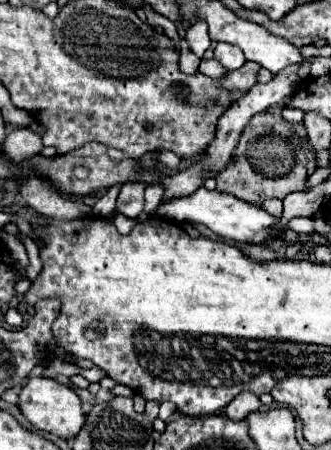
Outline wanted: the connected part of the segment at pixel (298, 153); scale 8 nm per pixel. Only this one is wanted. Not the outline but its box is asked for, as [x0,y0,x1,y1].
[217,112,315,204]

